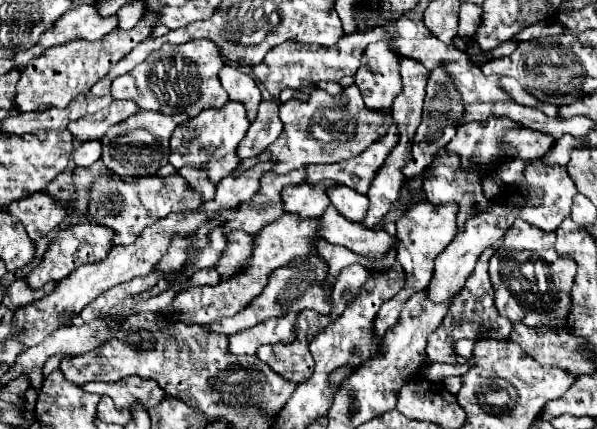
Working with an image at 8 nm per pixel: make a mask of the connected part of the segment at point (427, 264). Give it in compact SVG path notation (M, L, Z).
M421 202L421 204L413 206L397 222L397 238L399 238L397 262L401 264L401 268L405 272L405 286L401 288L401 292L397 296L393 296L391 300L387 300L381 306L379 314L375 316L375 322L373 322L373 336L375 338L381 340L383 334L399 322L399 312L401 312L403 304L415 292L427 288L427 282L431 282L431 266L433 266L433 260L443 252L443 248L447 246L447 242L451 242L453 236L455 236L455 206L449 206L449 204L431 206L427 202Z

